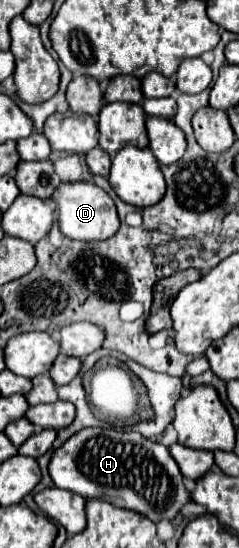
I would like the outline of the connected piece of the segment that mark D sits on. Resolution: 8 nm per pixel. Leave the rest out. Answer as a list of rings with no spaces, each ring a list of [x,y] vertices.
[[[75,182],[75,184],[61,184],[55,194],[53,202],[59,208],[59,228],[65,236],[73,240],[83,242],[95,242],[95,240],[107,240],[111,238],[119,228],[119,216],[113,200],[109,194],[89,182]]]

